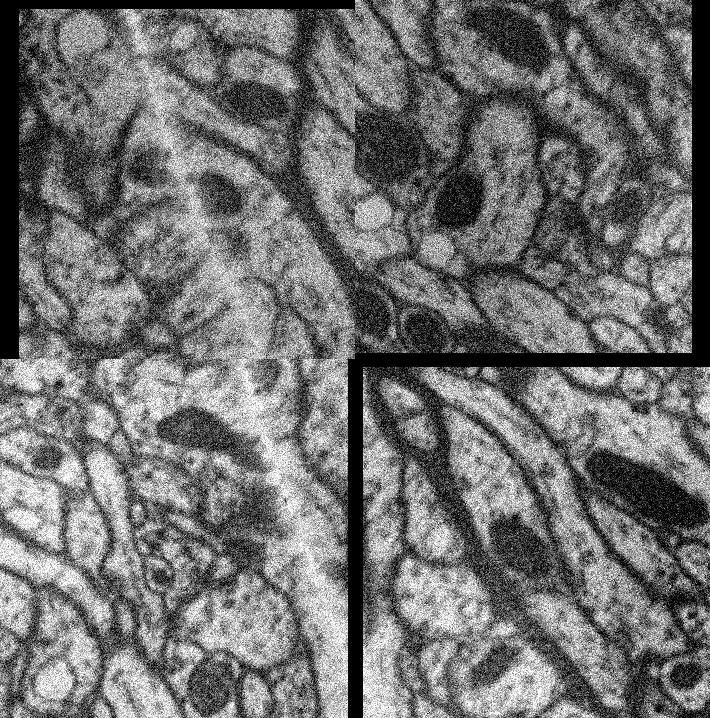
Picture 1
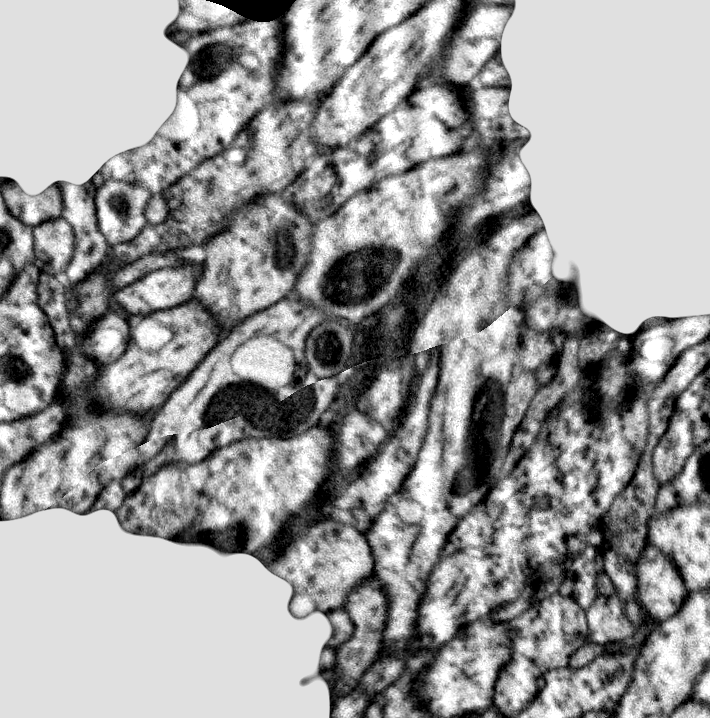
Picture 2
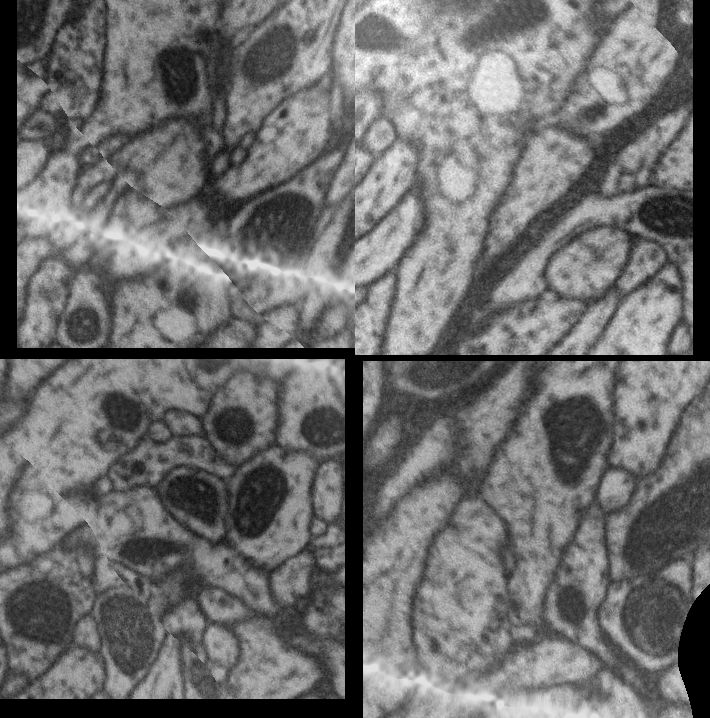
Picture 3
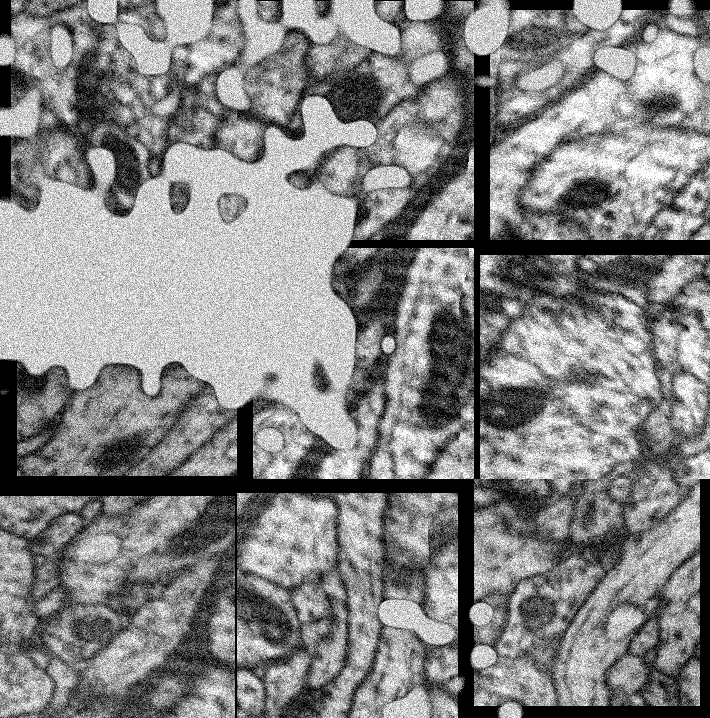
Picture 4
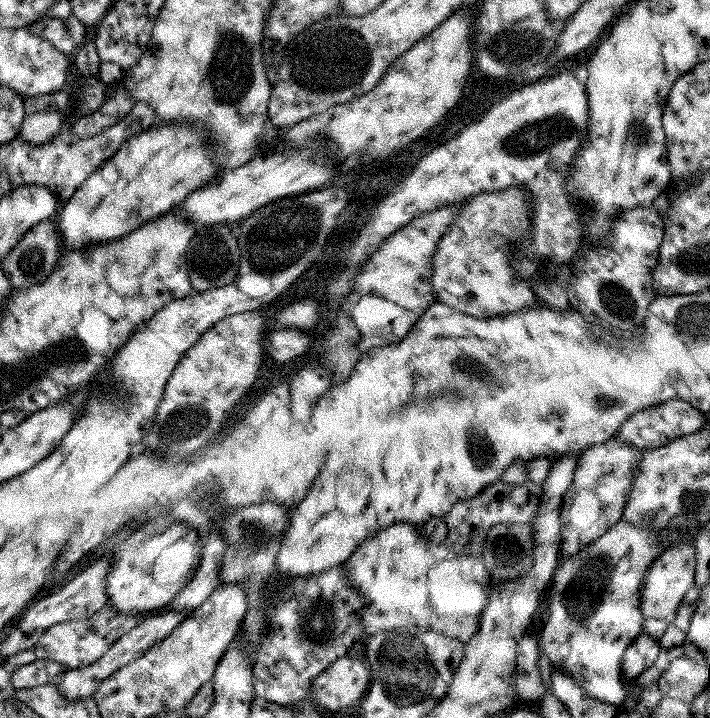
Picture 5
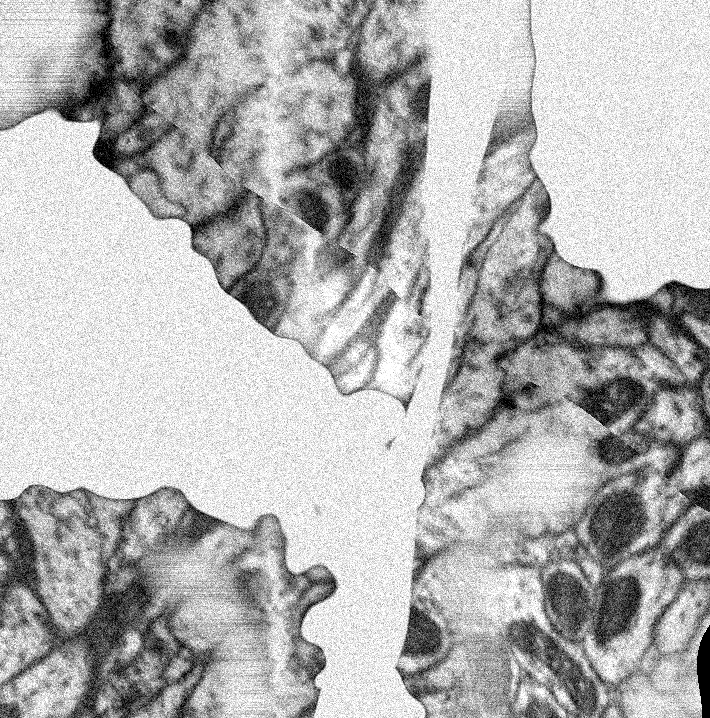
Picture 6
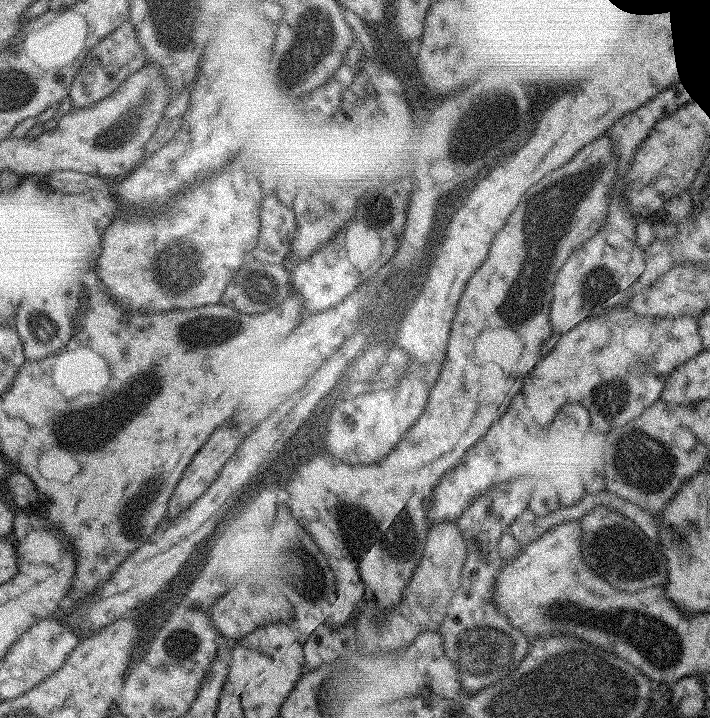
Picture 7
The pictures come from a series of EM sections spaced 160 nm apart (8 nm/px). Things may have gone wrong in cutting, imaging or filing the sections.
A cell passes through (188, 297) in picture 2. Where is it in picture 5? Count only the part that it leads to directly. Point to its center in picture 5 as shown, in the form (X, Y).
(21, 210)

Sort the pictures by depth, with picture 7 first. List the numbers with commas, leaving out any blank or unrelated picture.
7, 6, 3, 5, 1, 4, 2

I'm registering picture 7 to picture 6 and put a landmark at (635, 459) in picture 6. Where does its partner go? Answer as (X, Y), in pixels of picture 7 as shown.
(628, 406)

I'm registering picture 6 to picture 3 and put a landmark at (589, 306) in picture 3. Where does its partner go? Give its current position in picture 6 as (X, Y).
(187, 662)

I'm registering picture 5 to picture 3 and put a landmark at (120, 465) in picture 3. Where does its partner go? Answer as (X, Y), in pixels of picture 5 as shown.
(461, 511)

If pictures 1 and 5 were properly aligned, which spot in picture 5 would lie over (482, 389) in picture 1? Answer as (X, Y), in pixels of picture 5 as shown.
(190, 300)

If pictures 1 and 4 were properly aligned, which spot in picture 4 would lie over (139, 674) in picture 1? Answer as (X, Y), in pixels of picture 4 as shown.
(619, 599)

